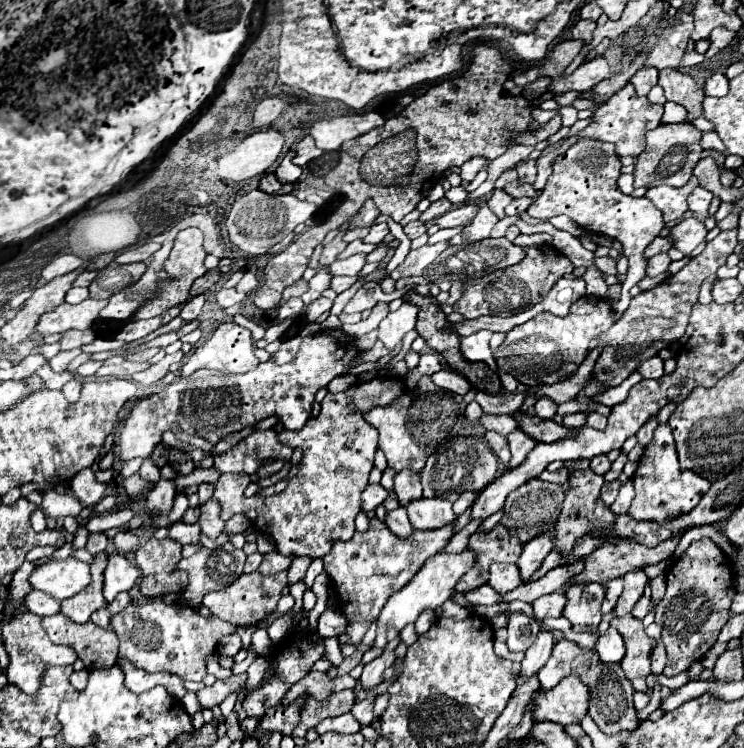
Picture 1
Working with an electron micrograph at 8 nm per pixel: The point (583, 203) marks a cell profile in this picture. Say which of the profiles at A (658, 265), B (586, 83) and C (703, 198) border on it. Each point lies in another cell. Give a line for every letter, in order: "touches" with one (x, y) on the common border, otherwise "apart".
A: touches (646, 266)
B: apart
C: apart

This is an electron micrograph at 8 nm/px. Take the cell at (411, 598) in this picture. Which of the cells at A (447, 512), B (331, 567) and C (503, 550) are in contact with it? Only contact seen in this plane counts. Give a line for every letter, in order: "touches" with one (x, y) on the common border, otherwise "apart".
A: apart
B: touches (406, 584)
C: touches (468, 568)

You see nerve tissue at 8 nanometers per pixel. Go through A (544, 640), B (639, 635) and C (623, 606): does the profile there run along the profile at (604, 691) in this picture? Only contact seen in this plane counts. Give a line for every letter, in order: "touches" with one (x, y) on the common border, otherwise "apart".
A: touches (547, 661)
B: touches (625, 676)
C: apart

